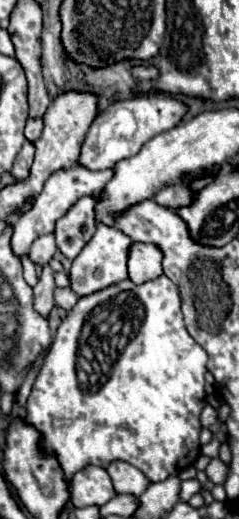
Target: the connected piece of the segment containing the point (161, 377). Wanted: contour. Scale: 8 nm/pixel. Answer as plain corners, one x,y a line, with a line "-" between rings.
167,276
139,286
123,280
79,298
77,306
59,324
27,398
25,422
39,430
39,448
57,458
69,492
71,480
79,470
89,464
107,468
117,460
139,468
151,482
161,482
193,466
201,454
199,416
205,406
205,374
207,352
185,328
177,286

